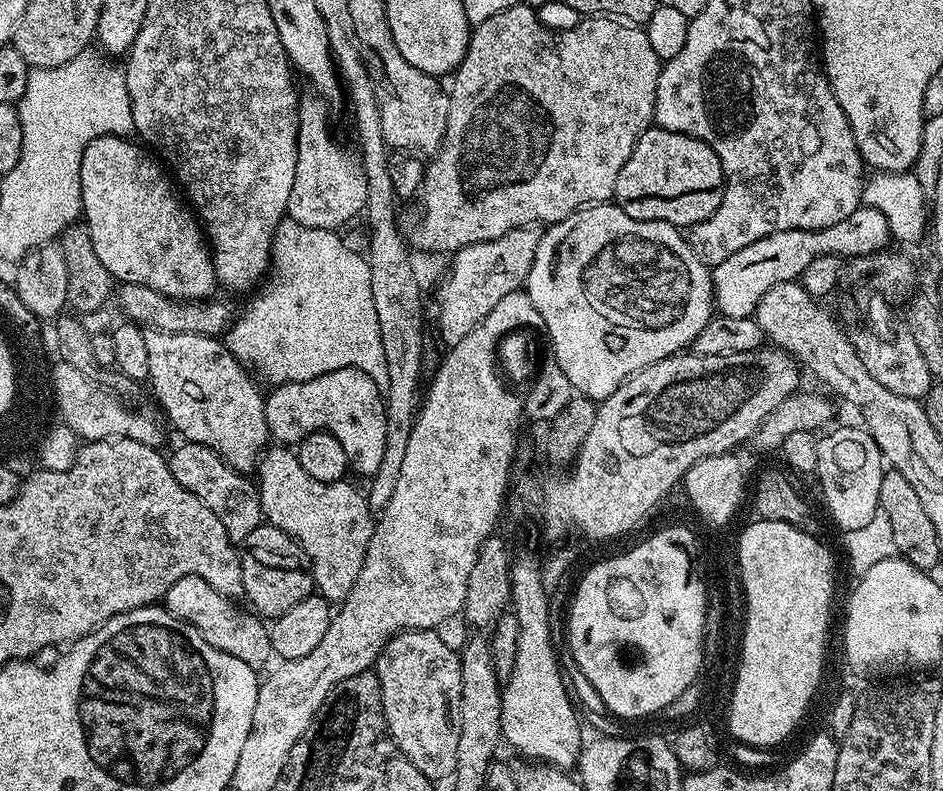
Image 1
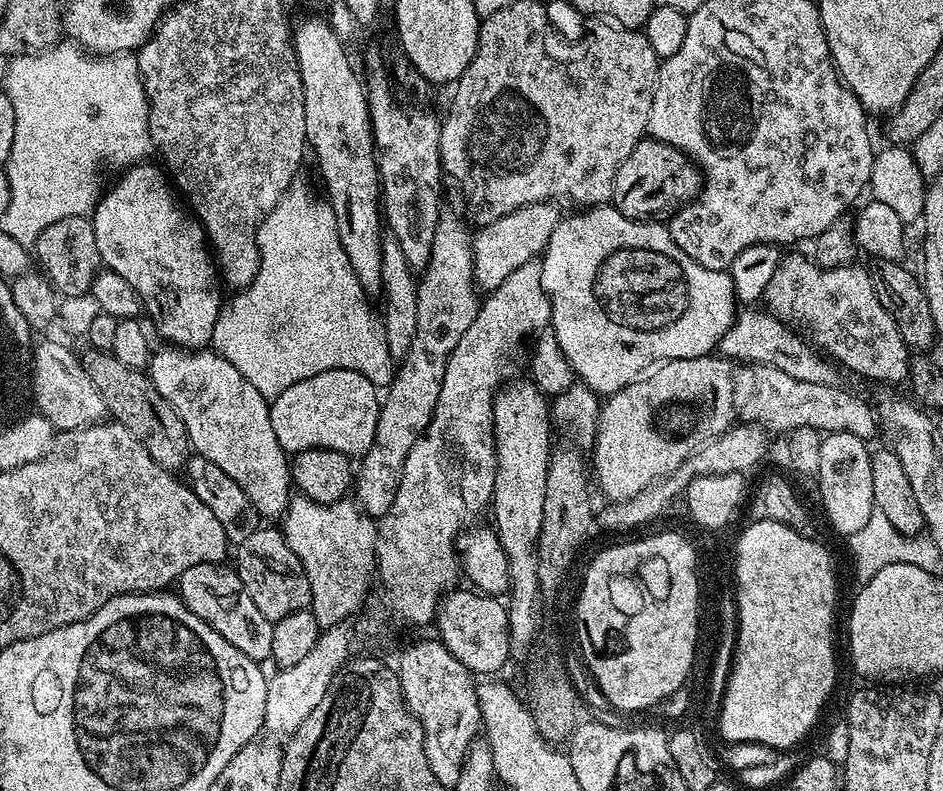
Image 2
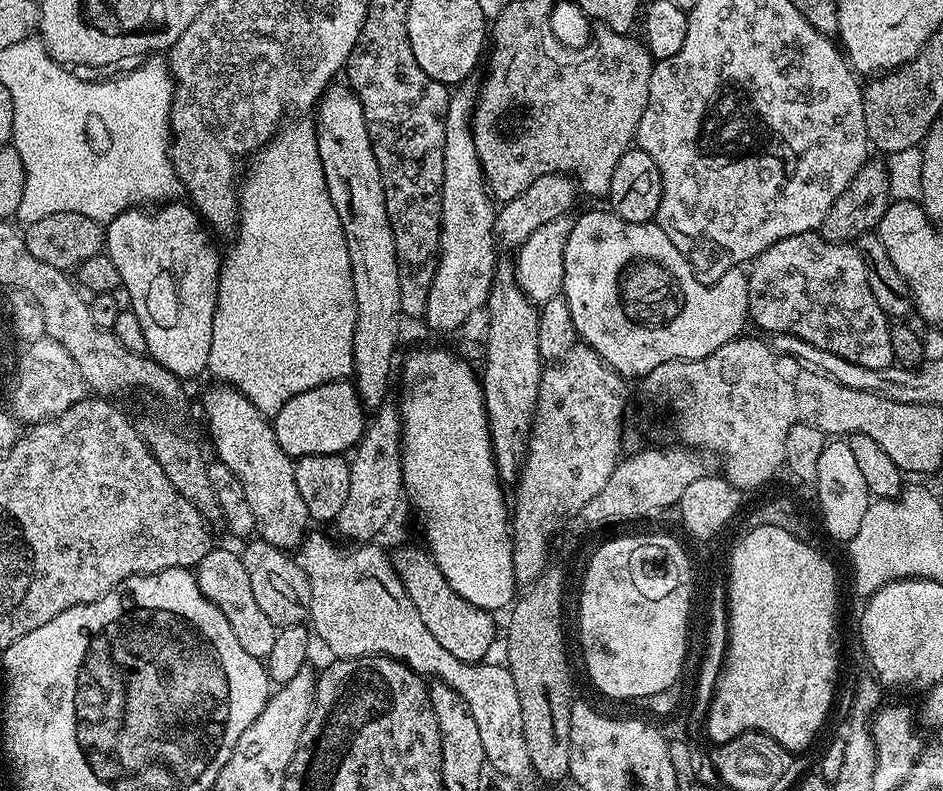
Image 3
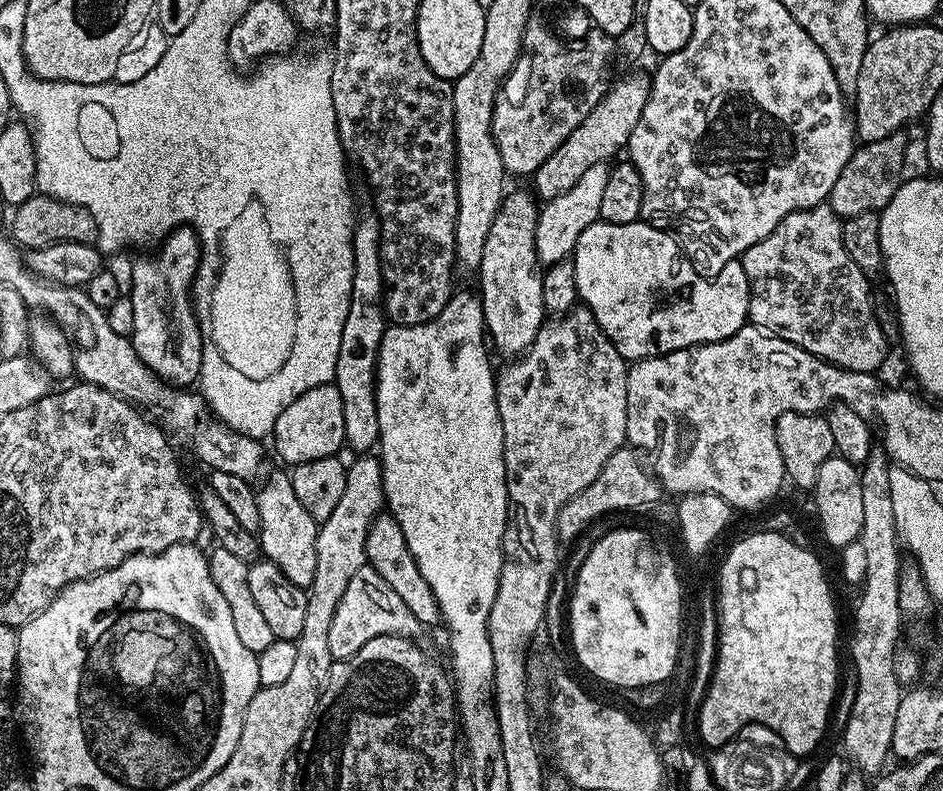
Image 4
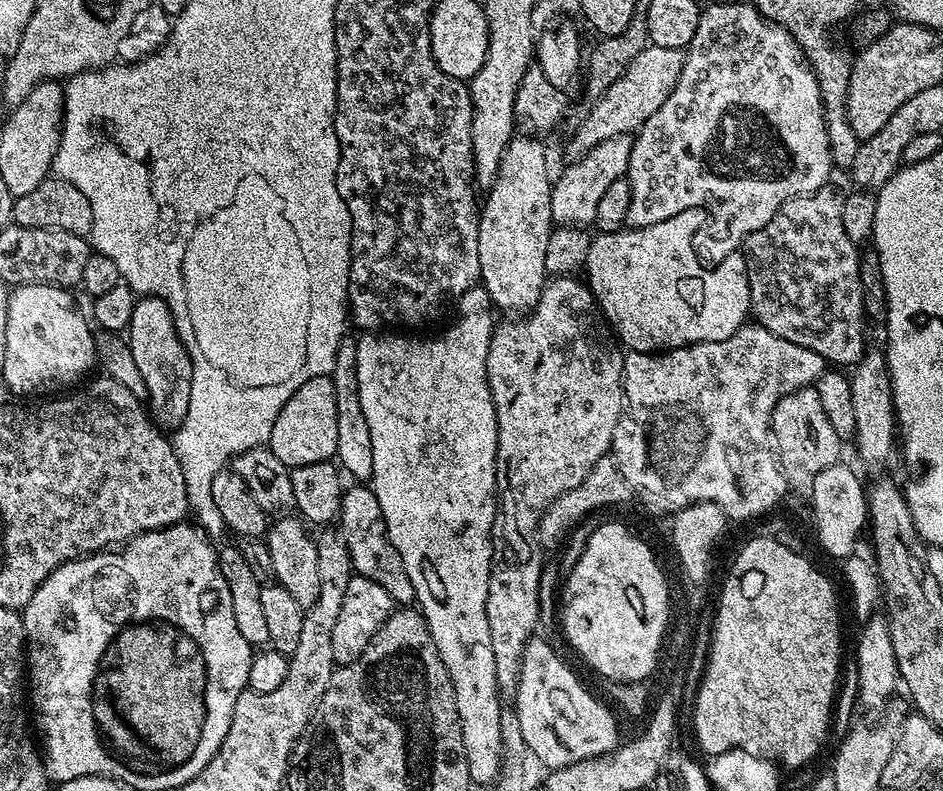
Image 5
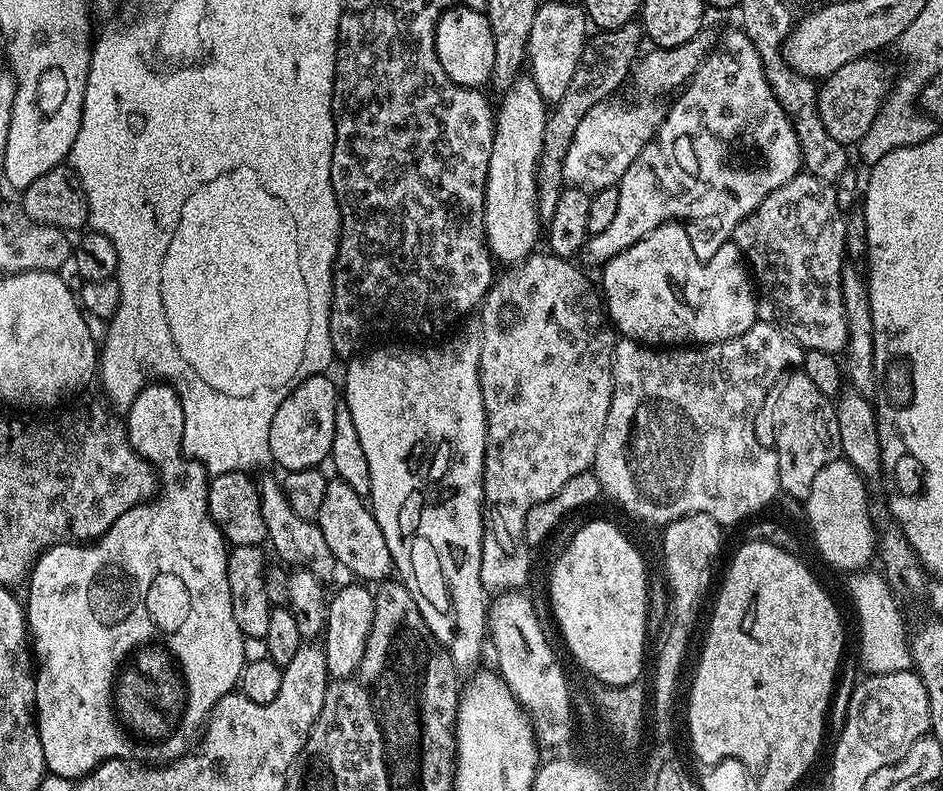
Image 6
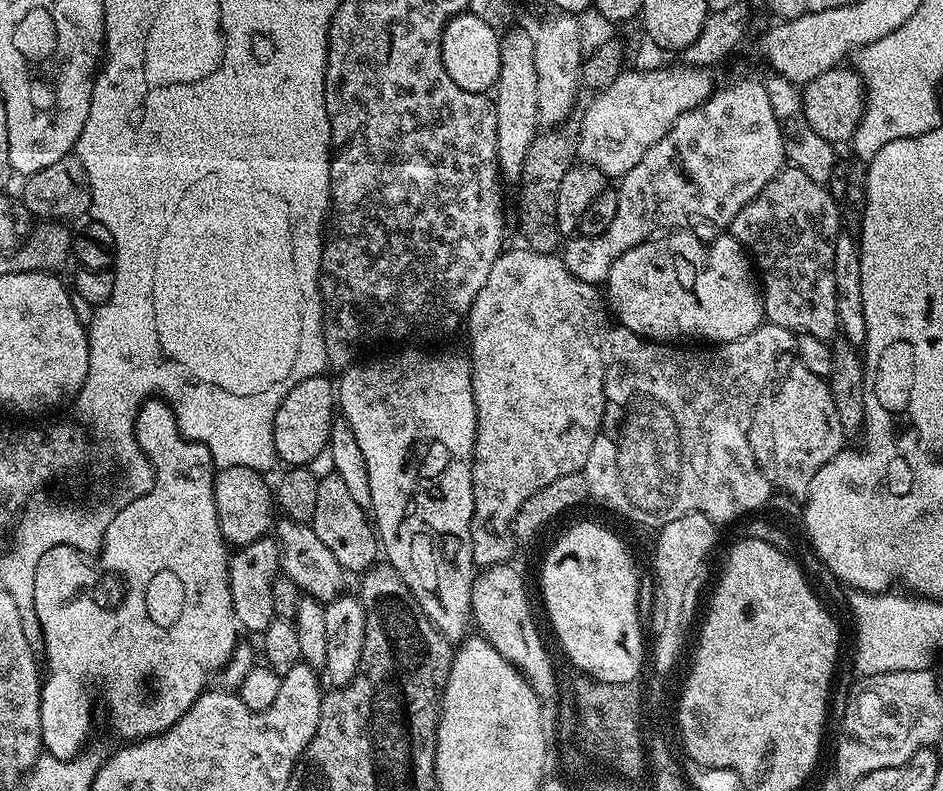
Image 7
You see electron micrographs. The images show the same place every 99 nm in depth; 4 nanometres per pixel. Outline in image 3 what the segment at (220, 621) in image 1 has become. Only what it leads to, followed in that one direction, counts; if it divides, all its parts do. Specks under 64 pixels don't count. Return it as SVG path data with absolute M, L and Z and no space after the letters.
M213 546L195 565L194 575L204 597L214 602L214 606L218 606L218 610L222 610L226 616L226 622L230 622L230 630L234 630L234 638L238 638L242 650L261 662L267 661L278 629L274 622L270 622L270 618L266 618L265 612L254 599L254 589L250 587L250 577L246 575L241 553Z

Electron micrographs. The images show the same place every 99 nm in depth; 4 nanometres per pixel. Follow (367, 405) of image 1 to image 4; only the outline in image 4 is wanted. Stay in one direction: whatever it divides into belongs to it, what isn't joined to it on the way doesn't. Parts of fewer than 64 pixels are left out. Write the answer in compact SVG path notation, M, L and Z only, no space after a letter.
M335 383L314 386L314 390L306 390L282 414L278 414L278 422L273 426L270 436L276 439L276 452L288 463L295 466L302 462L314 462L314 458L334 456L345 447L344 431L346 422L342 419L342 394L338 394Z

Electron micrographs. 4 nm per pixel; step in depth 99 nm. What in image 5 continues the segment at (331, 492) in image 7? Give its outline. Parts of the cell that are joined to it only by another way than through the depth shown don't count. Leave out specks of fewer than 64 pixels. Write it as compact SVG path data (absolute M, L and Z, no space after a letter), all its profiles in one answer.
M356 482L353 488L345 487L340 497L340 515L338 517L338 534L344 539L346 550L350 554L352 571L357 576L370 578L370 582L378 582L386 594L390 594L393 605L412 606L416 604L416 591L410 586L410 577L406 574L406 566L402 566L402 554L394 550L388 537L386 522L382 518L382 506L378 506L378 498L371 487Z

